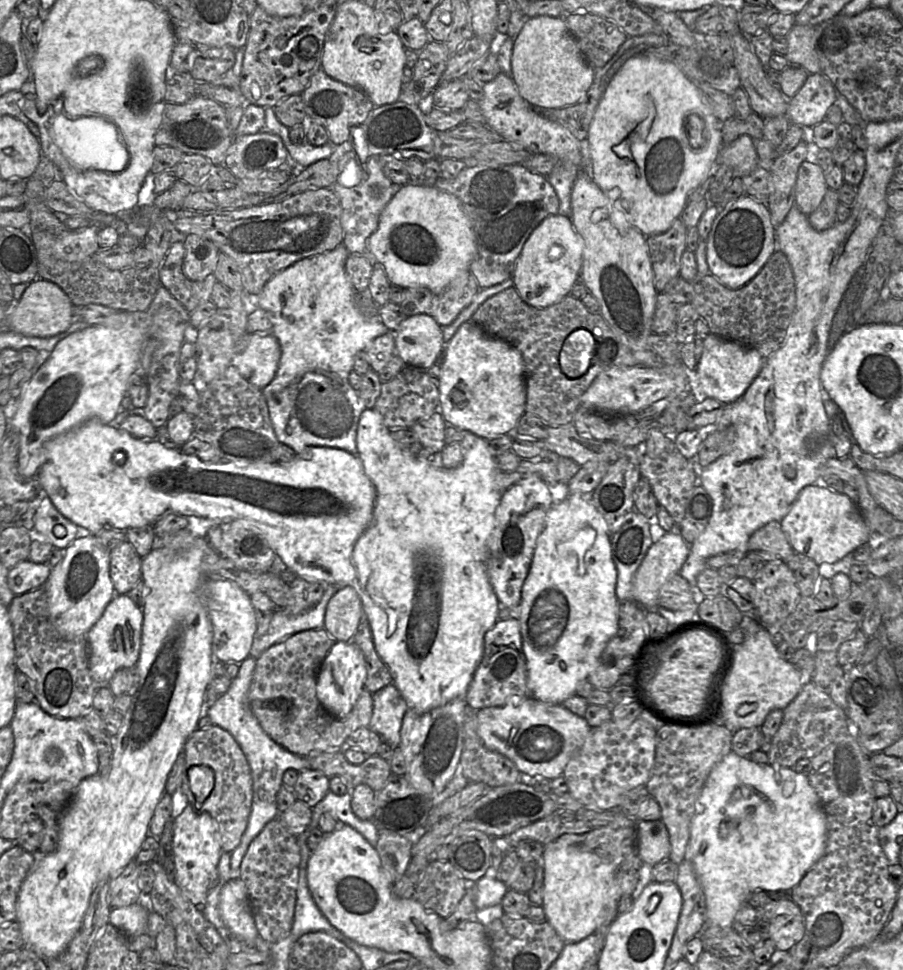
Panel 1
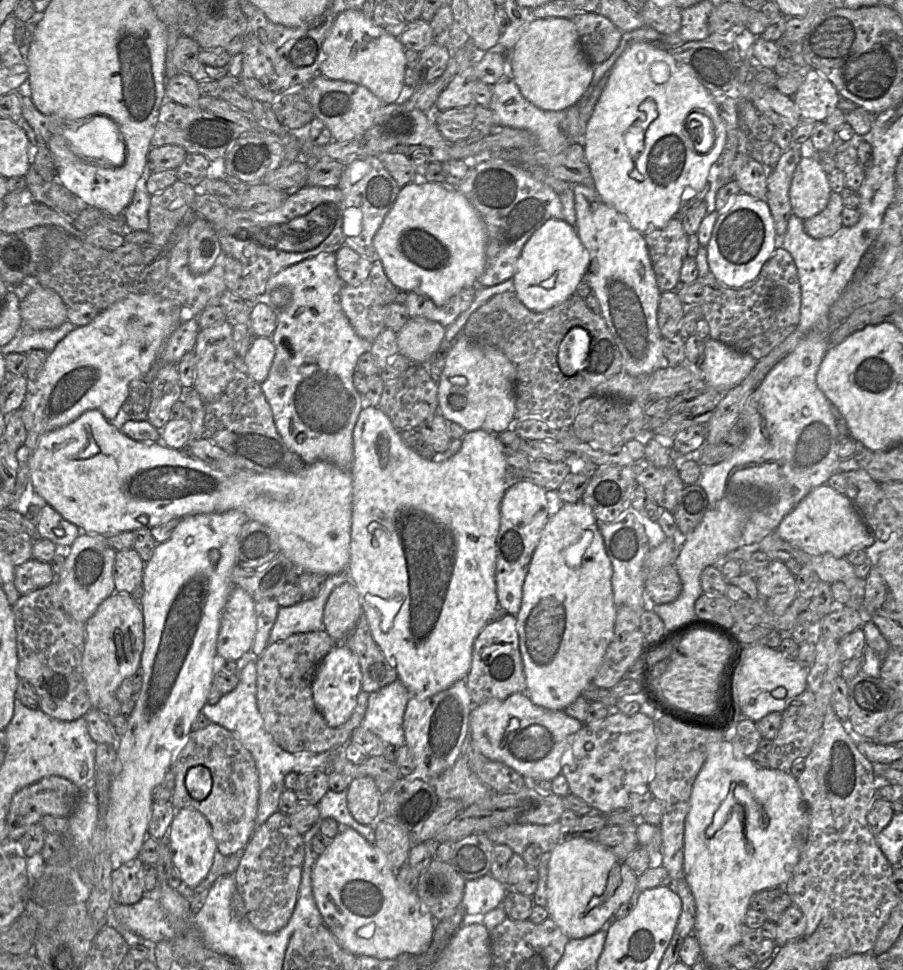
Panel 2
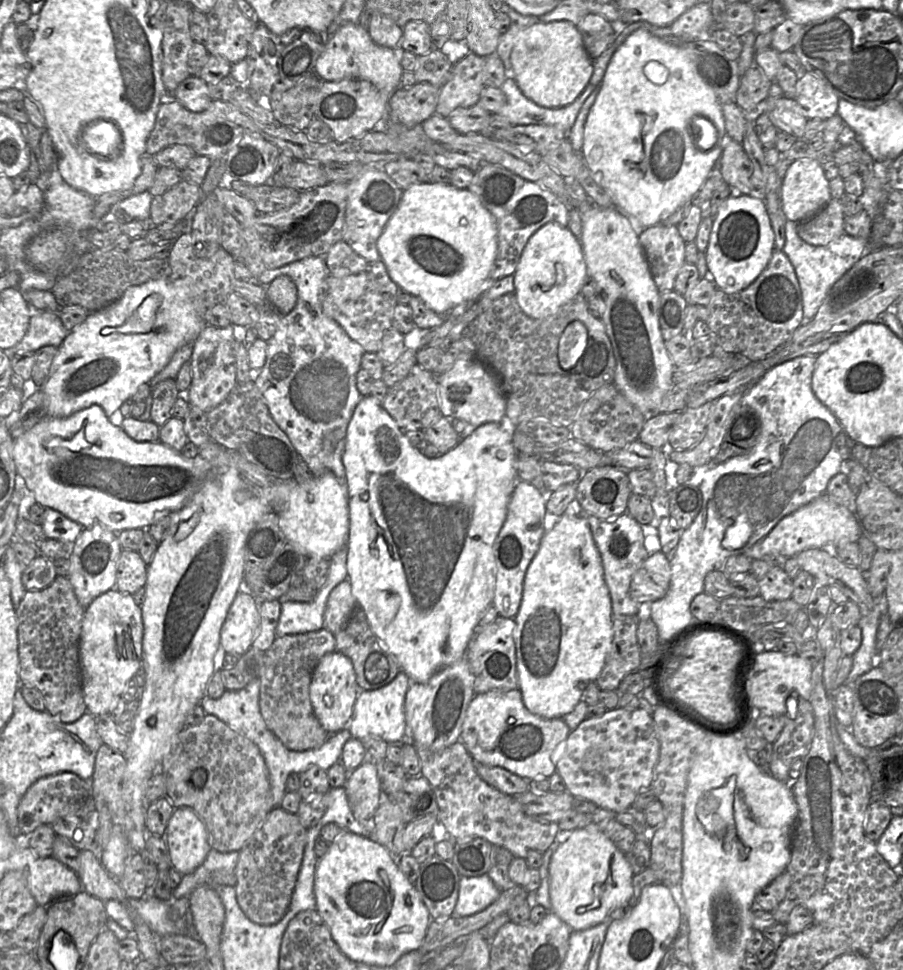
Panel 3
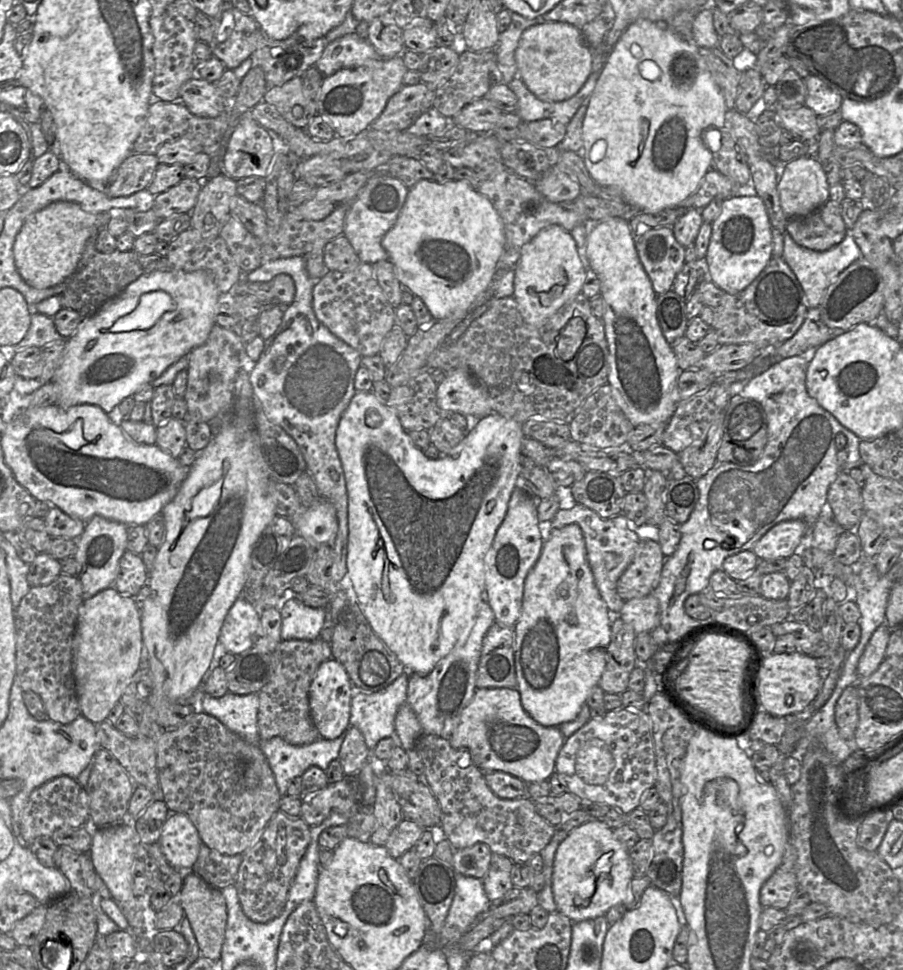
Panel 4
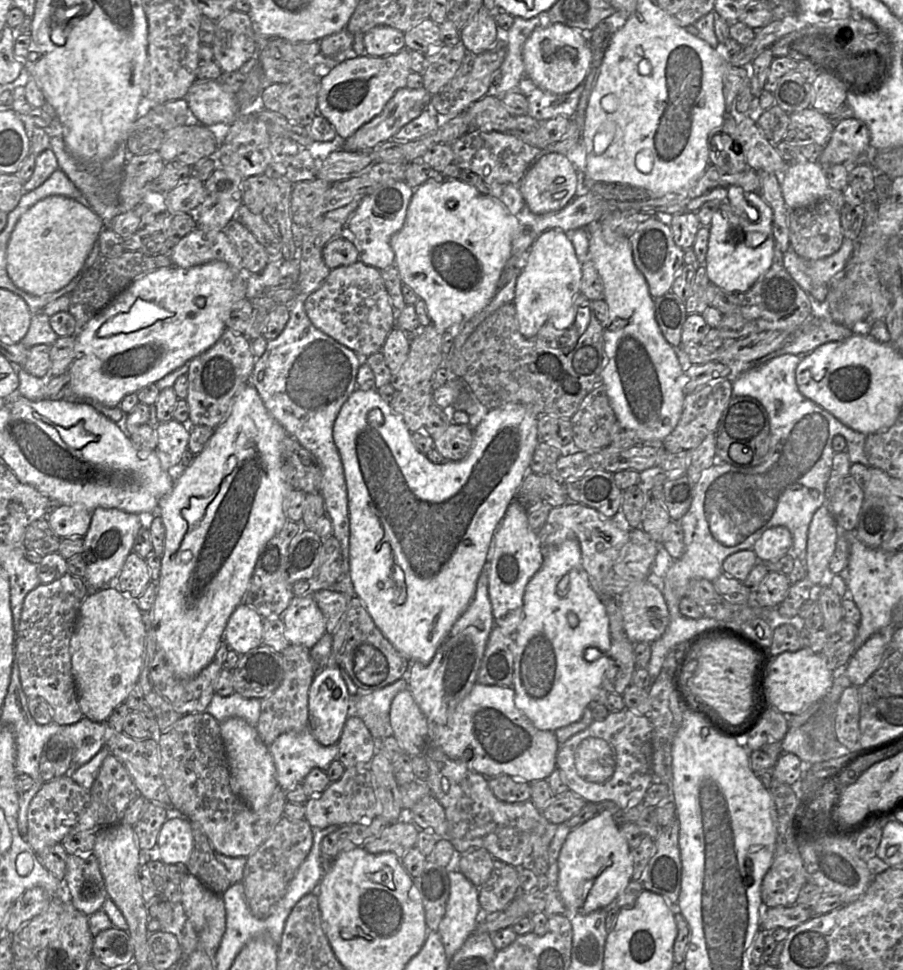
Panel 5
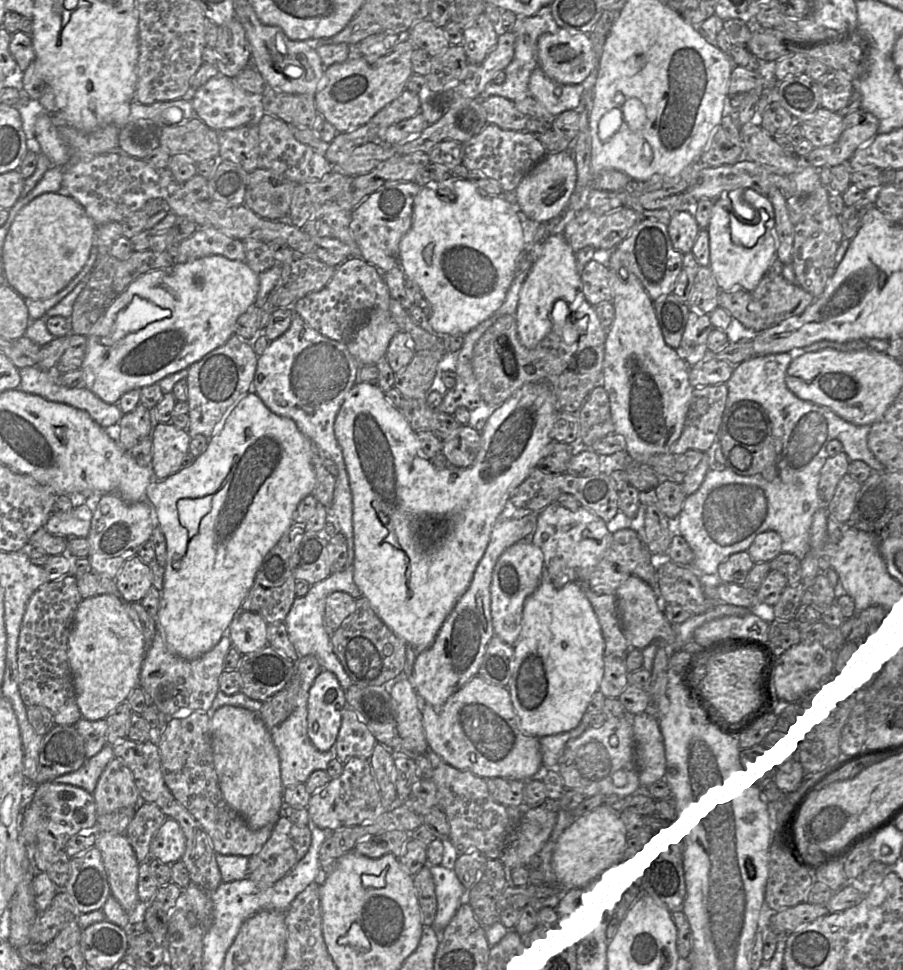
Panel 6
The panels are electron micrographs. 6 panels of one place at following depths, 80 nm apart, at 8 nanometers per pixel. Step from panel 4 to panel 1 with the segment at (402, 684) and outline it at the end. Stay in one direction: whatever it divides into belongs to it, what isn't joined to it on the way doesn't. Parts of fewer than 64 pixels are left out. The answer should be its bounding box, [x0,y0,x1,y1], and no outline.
[368,683,409,749]

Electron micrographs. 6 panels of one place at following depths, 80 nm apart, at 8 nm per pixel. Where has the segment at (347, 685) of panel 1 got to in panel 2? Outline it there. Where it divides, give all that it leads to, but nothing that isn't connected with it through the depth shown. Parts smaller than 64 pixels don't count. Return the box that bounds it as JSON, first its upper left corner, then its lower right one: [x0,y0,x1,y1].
[312,643,362,728]

